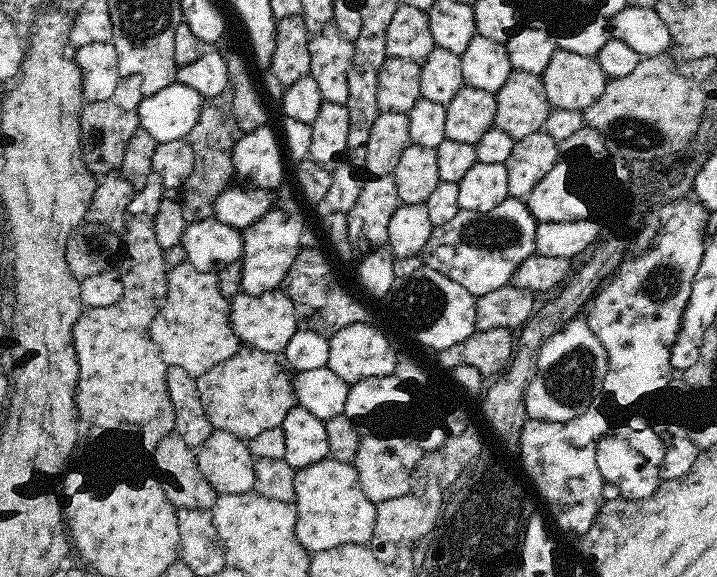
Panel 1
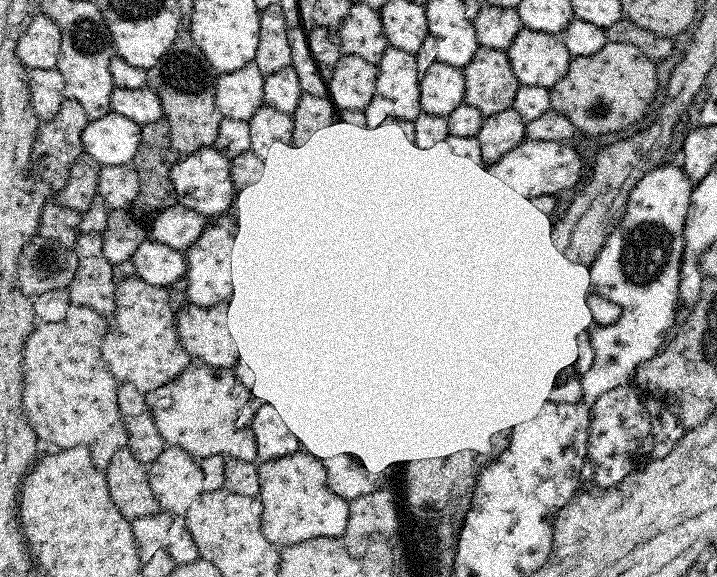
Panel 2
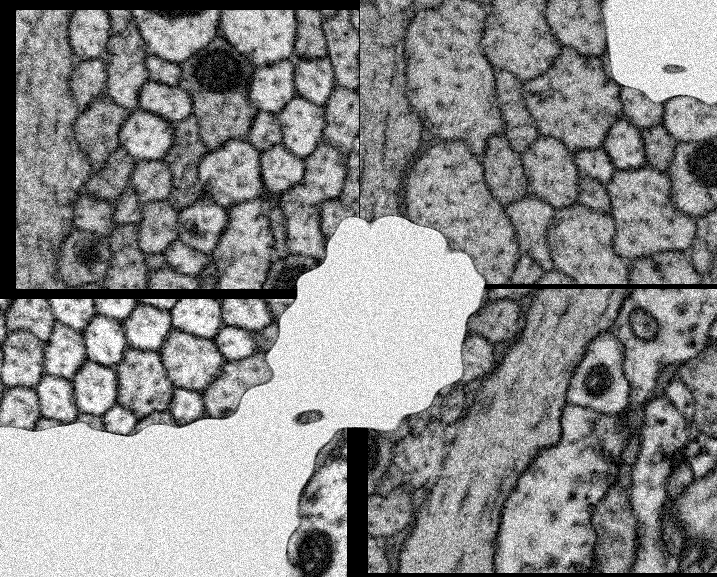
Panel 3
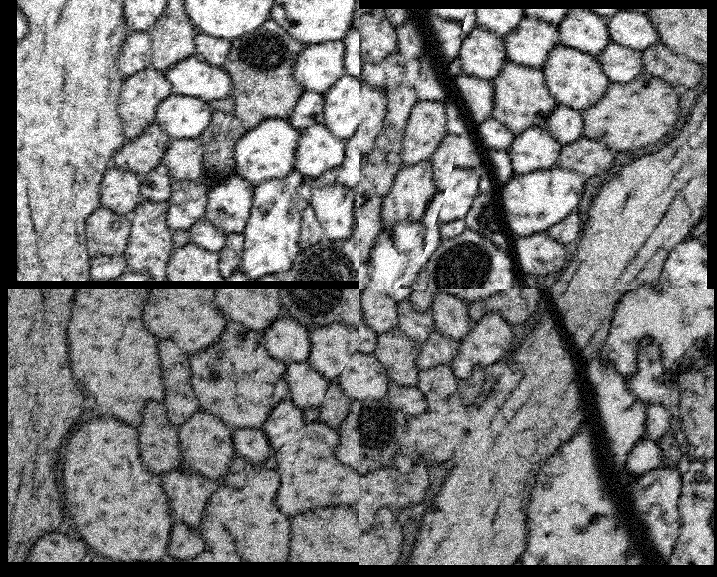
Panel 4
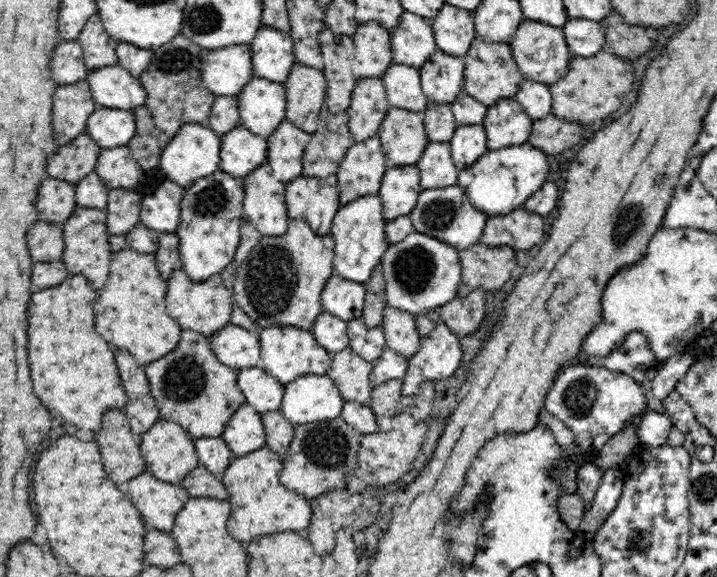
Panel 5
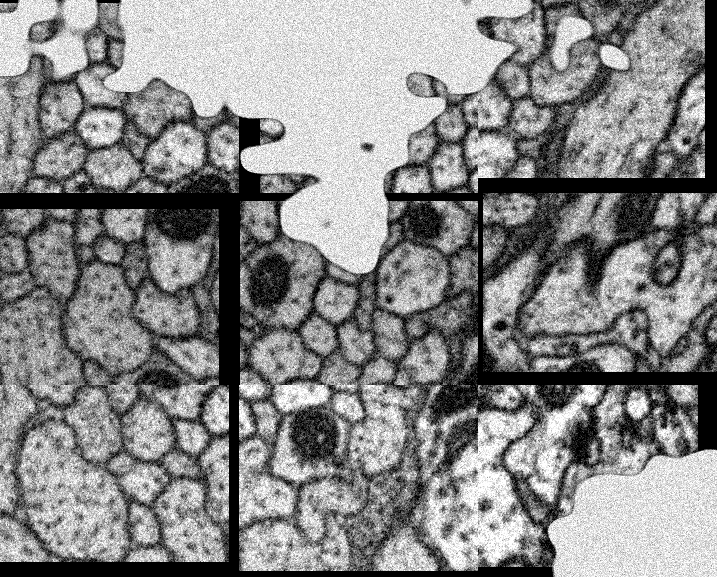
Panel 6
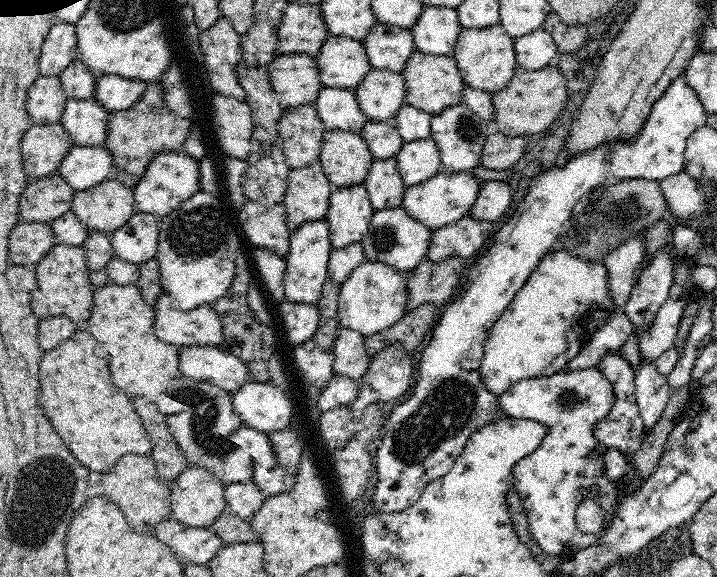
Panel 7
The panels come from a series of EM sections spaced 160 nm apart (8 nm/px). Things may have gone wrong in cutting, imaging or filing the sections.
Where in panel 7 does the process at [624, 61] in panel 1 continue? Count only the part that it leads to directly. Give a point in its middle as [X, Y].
[534, 51]

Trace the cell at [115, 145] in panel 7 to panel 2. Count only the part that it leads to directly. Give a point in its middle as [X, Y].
[186, 81]

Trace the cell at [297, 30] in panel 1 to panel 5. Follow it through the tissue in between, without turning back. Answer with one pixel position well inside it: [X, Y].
[274, 13]

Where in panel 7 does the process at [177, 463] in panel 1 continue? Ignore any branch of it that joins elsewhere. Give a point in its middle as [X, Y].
[133, 484]

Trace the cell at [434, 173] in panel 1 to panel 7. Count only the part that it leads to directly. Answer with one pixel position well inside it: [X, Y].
[347, 159]

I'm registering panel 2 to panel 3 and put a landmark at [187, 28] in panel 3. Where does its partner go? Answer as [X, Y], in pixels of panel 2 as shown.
[143, 31]

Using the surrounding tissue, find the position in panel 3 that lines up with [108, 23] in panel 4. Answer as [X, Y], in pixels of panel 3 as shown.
[58, 48]

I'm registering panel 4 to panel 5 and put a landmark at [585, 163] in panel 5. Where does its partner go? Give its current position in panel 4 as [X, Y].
[604, 185]

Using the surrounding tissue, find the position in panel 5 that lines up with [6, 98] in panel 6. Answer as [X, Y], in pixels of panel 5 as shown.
[7, 96]

